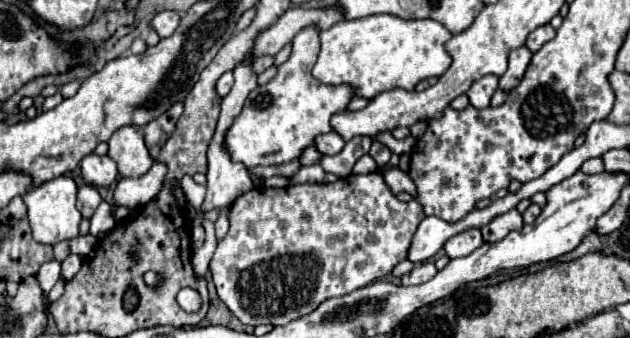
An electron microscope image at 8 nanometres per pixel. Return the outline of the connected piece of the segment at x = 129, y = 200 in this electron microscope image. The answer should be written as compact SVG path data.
M155 160L151 170L139 178L121 178L115 188L115 204L127 206L127 208L139 208L145 206L149 200L153 200L167 174L167 164Z

